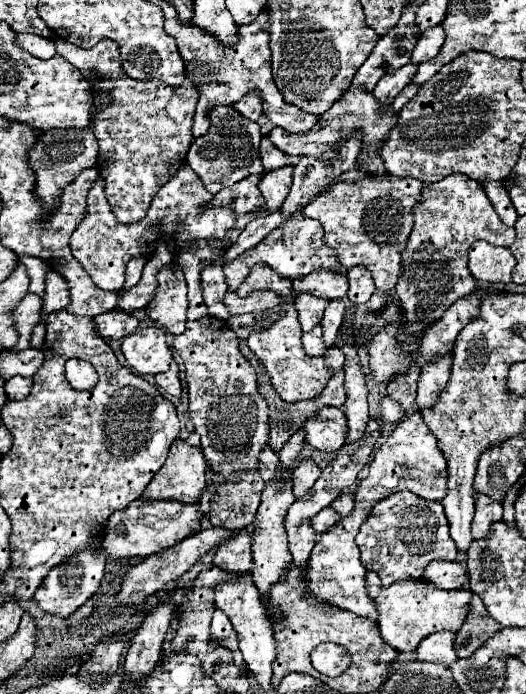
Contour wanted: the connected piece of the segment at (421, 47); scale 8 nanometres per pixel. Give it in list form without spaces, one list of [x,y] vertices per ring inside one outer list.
[[[440,25],[426,29],[420,35],[420,39],[418,39],[418,43],[416,43],[414,51],[412,51],[412,63],[420,65],[424,61],[434,59],[438,55],[438,51],[442,49],[444,39],[446,39],[446,35],[444,35],[444,29]]]

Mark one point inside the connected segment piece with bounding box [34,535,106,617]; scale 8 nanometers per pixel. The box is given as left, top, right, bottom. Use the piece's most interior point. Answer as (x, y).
(67, 586)

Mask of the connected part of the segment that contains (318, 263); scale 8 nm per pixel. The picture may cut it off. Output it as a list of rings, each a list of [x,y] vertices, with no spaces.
[[[302,213],[290,217],[282,227],[274,229],[272,233],[268,233],[266,239],[262,239],[262,243],[258,243],[250,251],[244,251],[242,257],[238,257],[238,259],[234,259],[234,261],[224,265],[228,291],[236,291],[244,283],[244,279],[248,277],[250,269],[254,265],[258,265],[258,263],[268,265],[278,275],[282,275],[284,279],[290,279],[290,281],[302,279],[302,277],[310,275],[310,271],[316,271],[320,267],[330,267],[332,271],[338,271],[340,275],[346,275],[346,267],[342,267],[338,263],[338,259],[334,257],[334,253],[324,245],[322,235],[324,235],[324,231],[322,231],[322,225],[318,221],[308,219]]]

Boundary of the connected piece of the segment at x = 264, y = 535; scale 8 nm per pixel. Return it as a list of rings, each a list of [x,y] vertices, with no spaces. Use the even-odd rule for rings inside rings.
[[[288,479],[286,483],[270,483],[262,491],[262,501],[254,519],[254,541],[252,541],[252,557],[254,557],[254,569],[252,569],[252,579],[254,585],[260,591],[262,603],[268,605],[268,595],[270,589],[288,573],[288,567],[292,565],[292,555],[288,551],[288,541],[286,541],[286,529],[284,529],[284,517],[288,507],[294,503],[292,495],[292,481]]]

